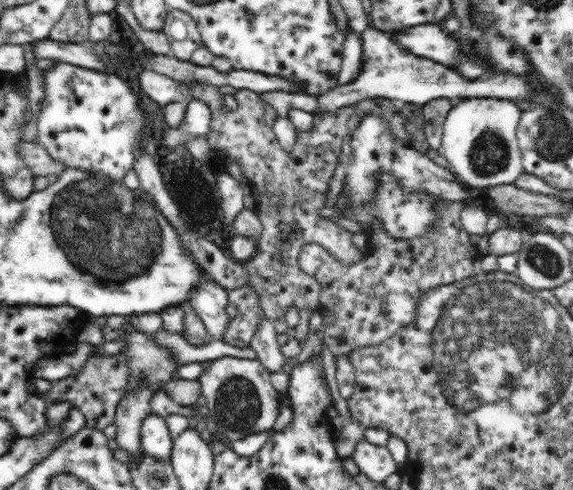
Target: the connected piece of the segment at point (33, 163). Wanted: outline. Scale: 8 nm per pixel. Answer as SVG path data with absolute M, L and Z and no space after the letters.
M23 141L18 148L19 156L25 166L35 174L35 177L59 175L65 170L65 164L49 156L49 153L39 143Z

